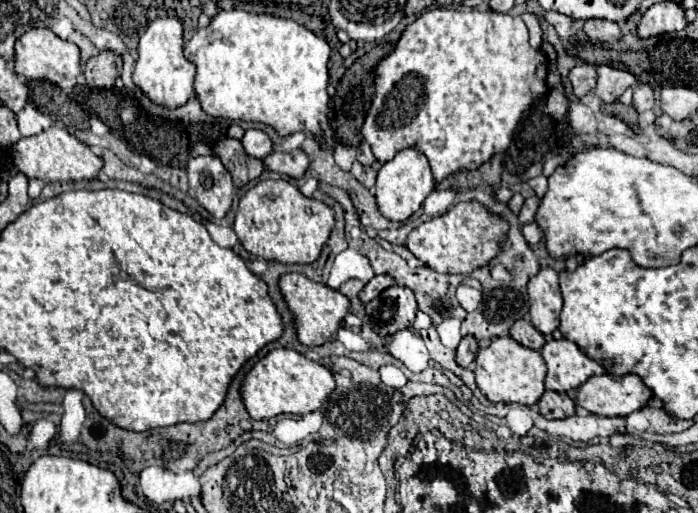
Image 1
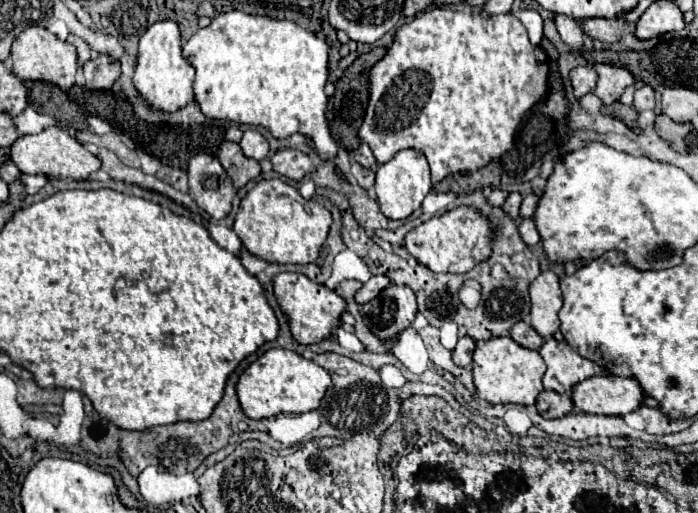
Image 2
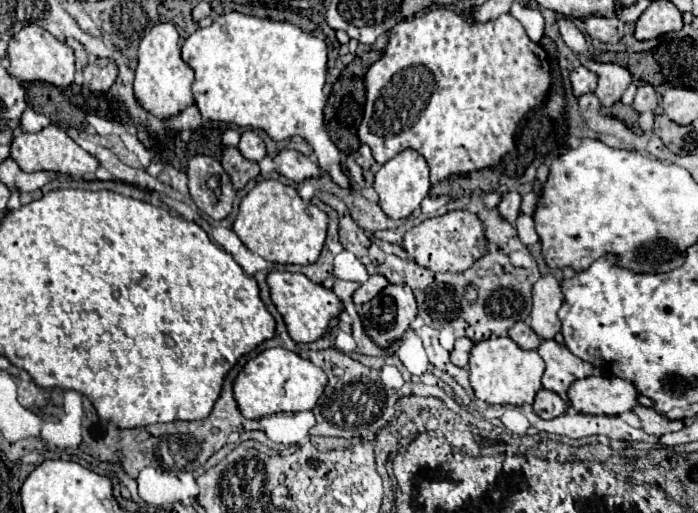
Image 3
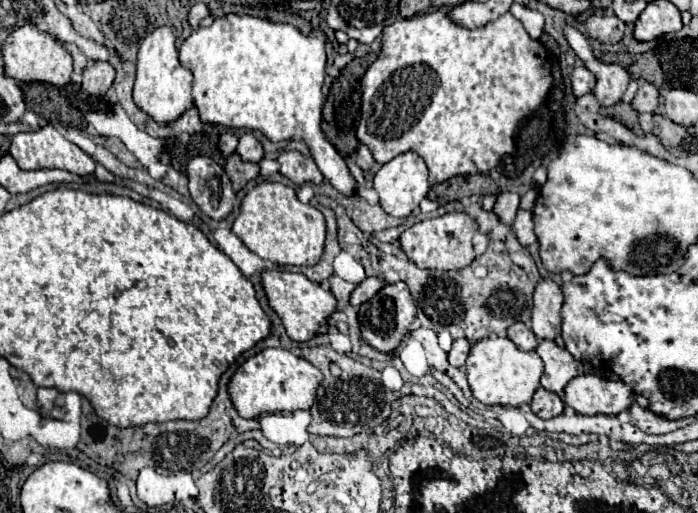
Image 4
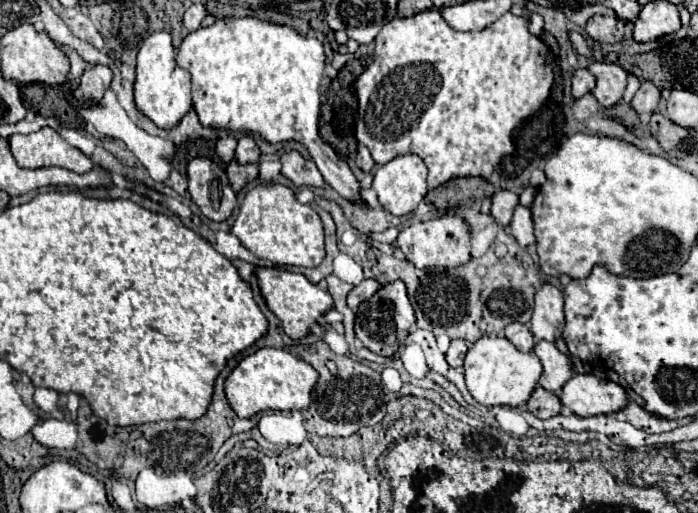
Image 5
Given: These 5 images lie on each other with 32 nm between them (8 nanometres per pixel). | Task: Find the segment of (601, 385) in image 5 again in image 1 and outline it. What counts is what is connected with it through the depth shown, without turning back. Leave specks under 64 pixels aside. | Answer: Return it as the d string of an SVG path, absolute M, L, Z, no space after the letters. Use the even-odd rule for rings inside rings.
M634 374L592 376L576 388L576 404L598 416L628 416L644 408L648 398L650 390Z

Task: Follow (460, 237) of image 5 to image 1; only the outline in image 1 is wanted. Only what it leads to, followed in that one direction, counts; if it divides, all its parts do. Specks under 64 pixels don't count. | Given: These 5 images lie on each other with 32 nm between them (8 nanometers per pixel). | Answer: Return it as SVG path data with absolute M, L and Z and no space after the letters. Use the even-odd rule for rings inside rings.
M478 202L456 204L442 216L436 216L408 234L406 248L422 260L428 268L448 274L470 274L474 268L488 264L496 254L508 232L508 224L484 210Z

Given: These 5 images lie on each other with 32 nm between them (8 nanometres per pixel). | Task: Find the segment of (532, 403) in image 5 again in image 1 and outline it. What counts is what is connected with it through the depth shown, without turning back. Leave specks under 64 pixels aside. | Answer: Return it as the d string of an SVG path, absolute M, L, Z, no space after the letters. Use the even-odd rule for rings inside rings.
M548 390L548 392L544 392L544 396L540 396L538 408L544 418L568 418L574 414L576 404L566 394Z

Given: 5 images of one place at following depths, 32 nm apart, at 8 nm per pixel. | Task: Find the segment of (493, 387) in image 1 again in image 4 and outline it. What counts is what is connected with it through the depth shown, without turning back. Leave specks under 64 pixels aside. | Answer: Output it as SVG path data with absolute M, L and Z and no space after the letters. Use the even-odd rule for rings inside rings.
M488 336L472 344L466 358L466 378L472 390L472 396L486 406L504 404L504 406L522 406L530 404L536 388L540 386L540 376L544 364L540 356L532 352L522 352L514 346L512 340L500 336Z

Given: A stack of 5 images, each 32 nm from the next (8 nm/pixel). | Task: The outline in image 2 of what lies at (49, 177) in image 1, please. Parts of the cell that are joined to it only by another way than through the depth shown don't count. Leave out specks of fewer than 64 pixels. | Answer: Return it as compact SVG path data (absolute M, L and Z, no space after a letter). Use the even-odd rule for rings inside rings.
M48 126L46 130L32 134L32 136L20 136L12 144L12 156L16 166L24 174L46 174L48 178L88 178L92 172L100 168L100 160L90 154L86 148L82 148L66 130L60 126Z

